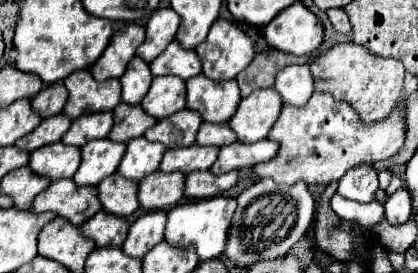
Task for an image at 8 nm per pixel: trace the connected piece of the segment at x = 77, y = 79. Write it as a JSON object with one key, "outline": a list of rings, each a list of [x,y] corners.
{"outline":[[[79,70],[65,78],[65,88],[69,100],[63,108],[63,114],[69,120],[75,120],[91,112],[109,112],[121,102],[121,84],[119,80],[95,82],[89,70]]]}

